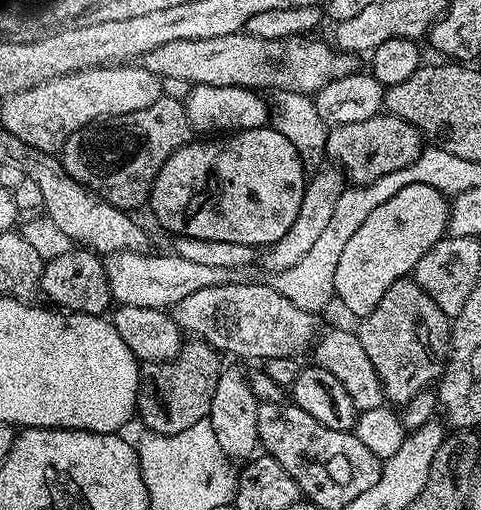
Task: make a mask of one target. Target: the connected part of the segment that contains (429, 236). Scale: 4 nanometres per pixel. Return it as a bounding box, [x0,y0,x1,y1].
[335,183,449,318]

